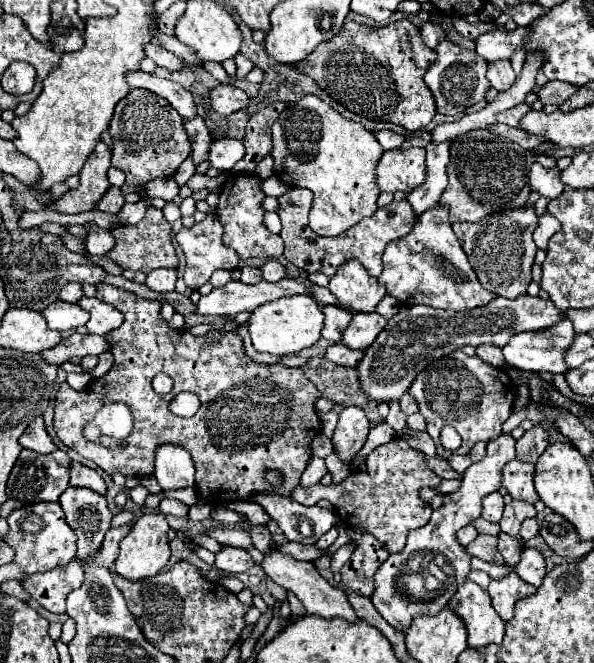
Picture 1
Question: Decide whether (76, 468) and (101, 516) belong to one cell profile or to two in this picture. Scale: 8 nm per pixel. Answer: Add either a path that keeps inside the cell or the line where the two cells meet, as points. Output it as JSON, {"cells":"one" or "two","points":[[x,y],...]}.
{"cells":"two","points":[[70,486],[76,488],[84,487],[87,489],[92,489],[93,491],[95,491],[95,493],[101,494],[103,497],[106,497]]}

